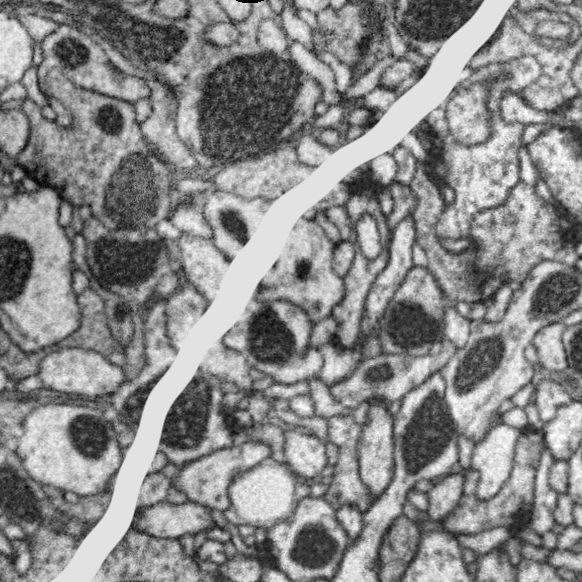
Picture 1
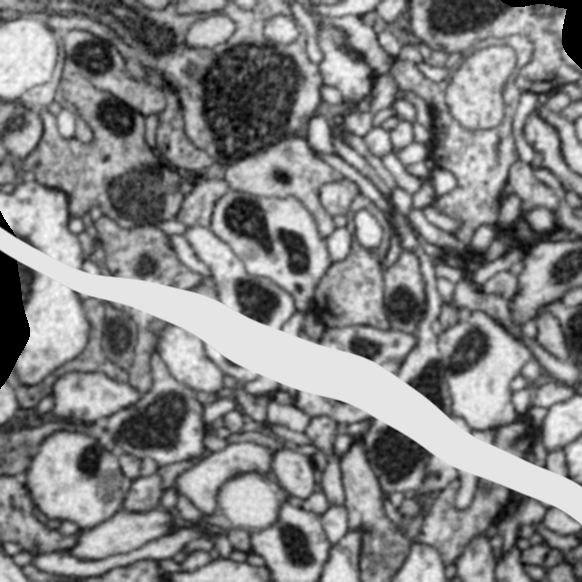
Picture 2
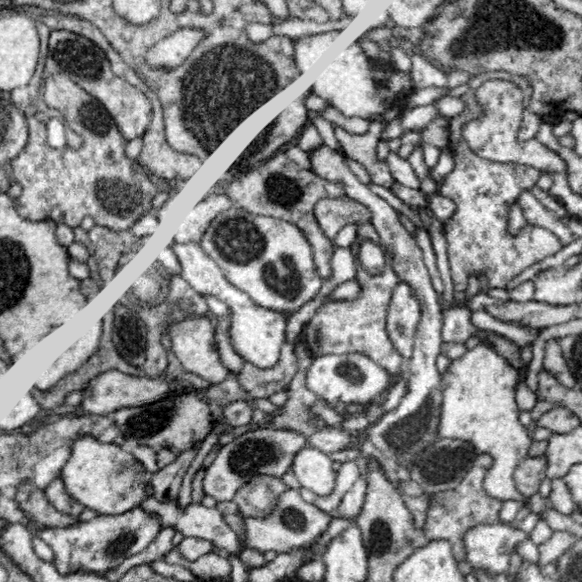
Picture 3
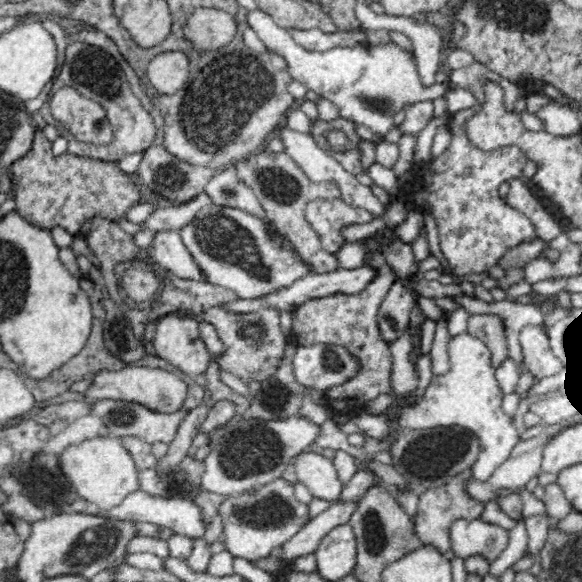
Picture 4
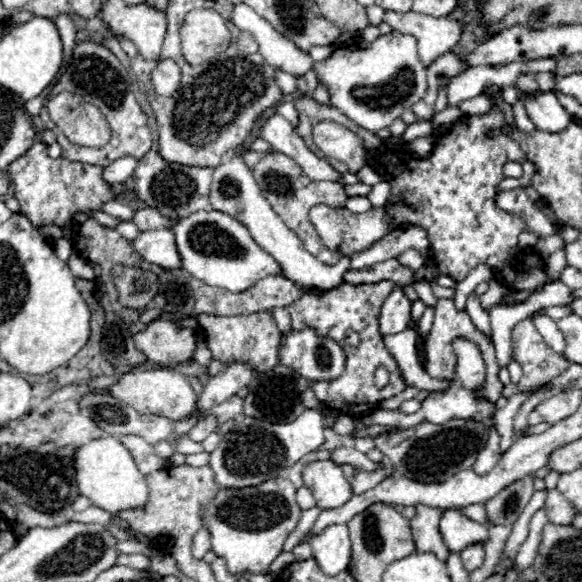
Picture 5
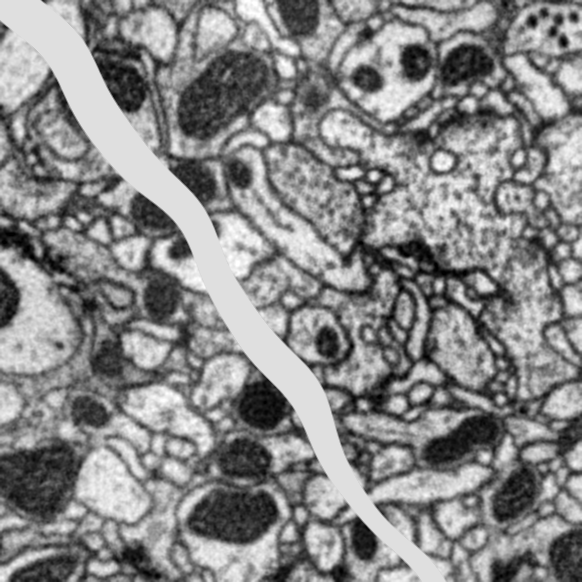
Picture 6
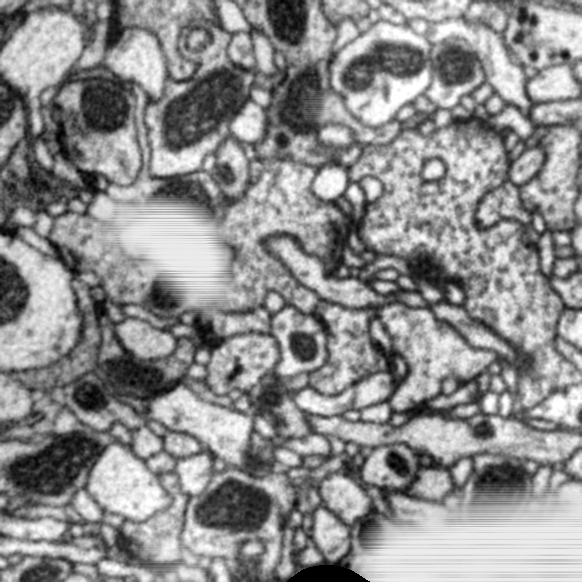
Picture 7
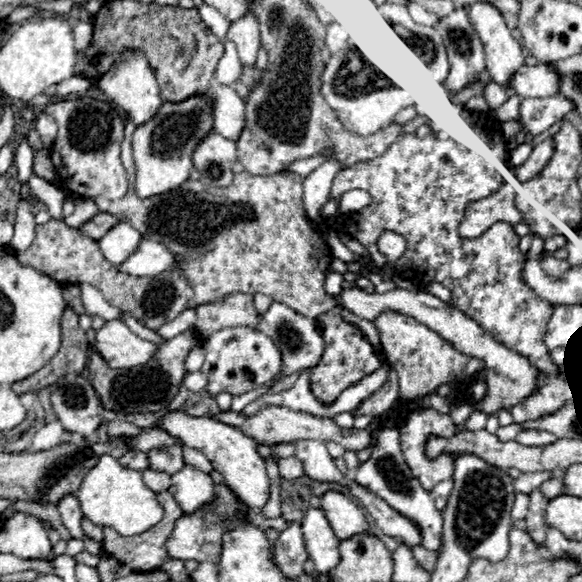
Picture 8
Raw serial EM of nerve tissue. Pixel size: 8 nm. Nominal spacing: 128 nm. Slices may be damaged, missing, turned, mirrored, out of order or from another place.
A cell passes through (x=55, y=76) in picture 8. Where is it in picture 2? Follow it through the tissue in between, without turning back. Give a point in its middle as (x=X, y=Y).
(x=13, y=59)

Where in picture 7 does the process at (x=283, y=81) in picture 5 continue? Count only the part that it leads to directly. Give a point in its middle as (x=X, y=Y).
(x=264, y=53)

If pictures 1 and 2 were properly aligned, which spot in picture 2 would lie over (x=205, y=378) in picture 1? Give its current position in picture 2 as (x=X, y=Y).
(x=188, y=389)

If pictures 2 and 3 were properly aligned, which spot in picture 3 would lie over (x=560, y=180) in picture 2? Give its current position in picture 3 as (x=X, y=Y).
(x=567, y=207)

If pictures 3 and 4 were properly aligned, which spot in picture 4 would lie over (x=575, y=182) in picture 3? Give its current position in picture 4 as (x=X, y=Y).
(x=560, y=168)

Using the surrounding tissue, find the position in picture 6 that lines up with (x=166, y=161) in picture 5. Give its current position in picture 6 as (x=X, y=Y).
(x=180, y=151)

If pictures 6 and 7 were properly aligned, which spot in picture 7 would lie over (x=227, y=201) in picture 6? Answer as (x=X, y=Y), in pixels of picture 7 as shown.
(x=216, y=209)

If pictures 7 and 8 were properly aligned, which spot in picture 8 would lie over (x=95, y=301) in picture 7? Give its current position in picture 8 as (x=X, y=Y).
(x=86, y=310)

